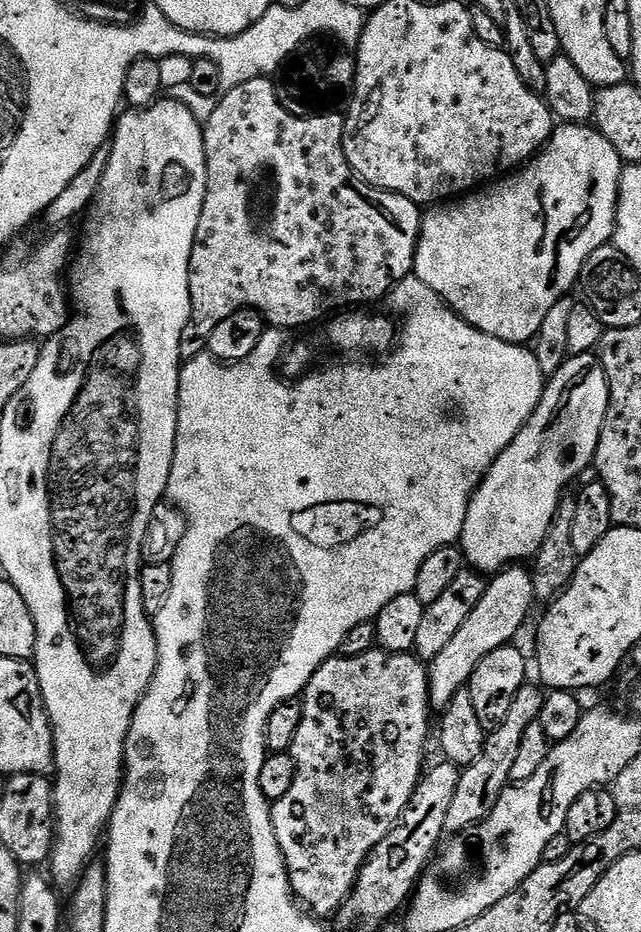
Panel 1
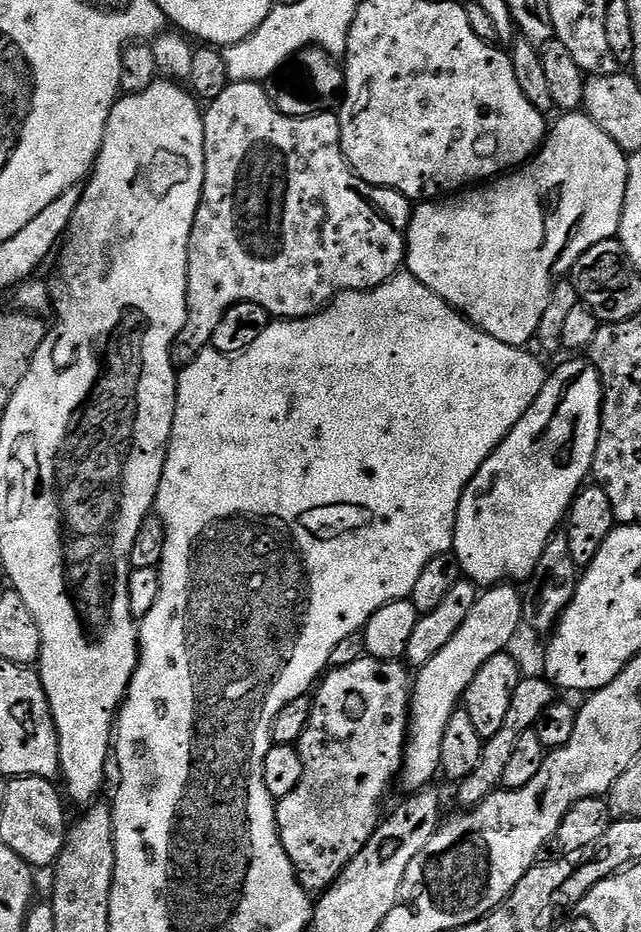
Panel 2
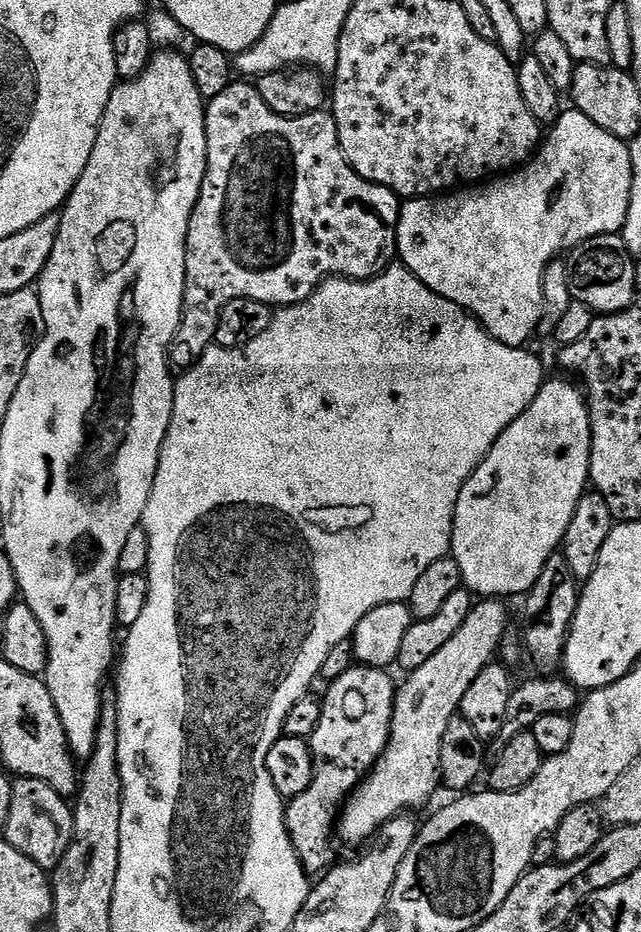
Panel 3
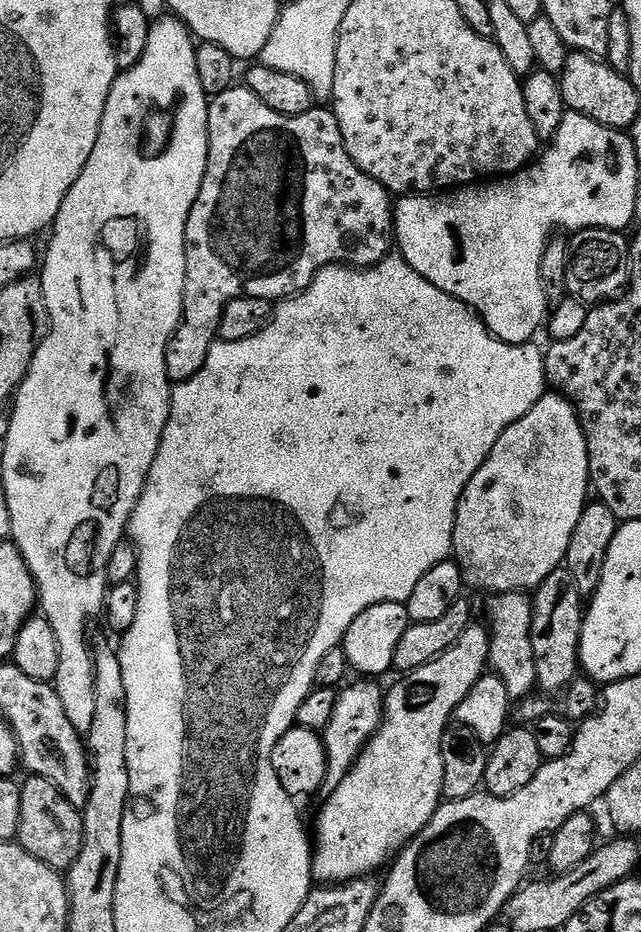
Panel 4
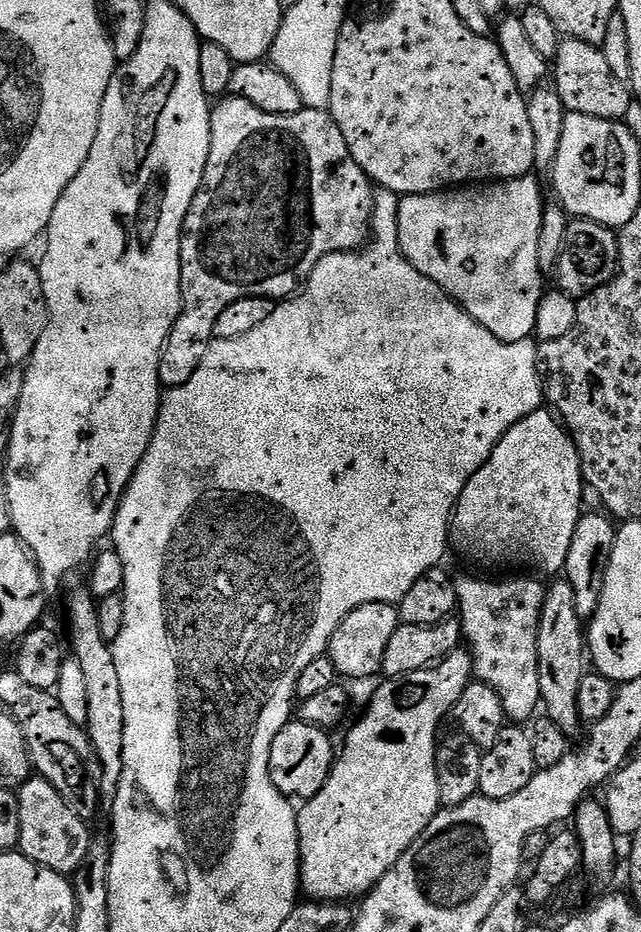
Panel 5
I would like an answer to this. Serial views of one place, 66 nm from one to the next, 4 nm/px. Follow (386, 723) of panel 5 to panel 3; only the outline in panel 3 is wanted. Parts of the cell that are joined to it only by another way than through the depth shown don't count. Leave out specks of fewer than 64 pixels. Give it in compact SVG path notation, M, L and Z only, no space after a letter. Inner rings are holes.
M484 598L473 603L470 614L466 617L466 622L462 622L458 634L454 634L454 638L450 638L450 642L446 642L446 646L442 646L442 650L438 650L438 654L434 654L430 662L418 666L418 670L409 672L403 677L404 684L402 680L396 690L392 727L388 729L388 745L379 760L376 761L376 765L372 767L371 772L360 781L356 791L348 797L338 817L339 839L341 836L348 844L360 844L363 840L364 843L371 841L387 820L392 820L395 816L412 810L408 808L422 807L435 794L436 787L438 789L441 787L442 734L446 734L446 726L452 717L459 713L462 694L470 690L474 678L482 674L484 667L493 663L495 656L492 655L495 652L497 655L501 651L502 639L500 638L508 628L508 608L504 604L507 603L500 598Z

